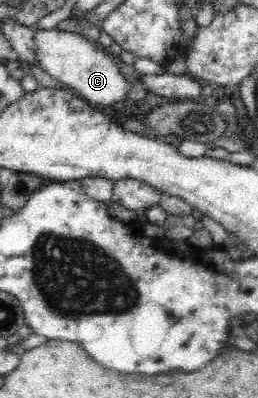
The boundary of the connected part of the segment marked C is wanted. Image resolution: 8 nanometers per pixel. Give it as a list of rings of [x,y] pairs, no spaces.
[[[54,29],[39,30],[34,35],[38,65],[57,82],[71,87],[88,105],[97,108],[112,107],[127,101],[132,83],[124,76],[114,58],[99,50],[78,33]]]

